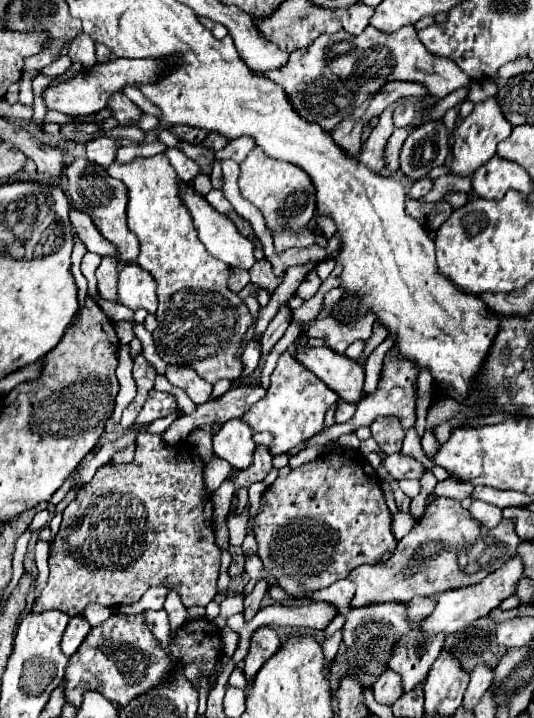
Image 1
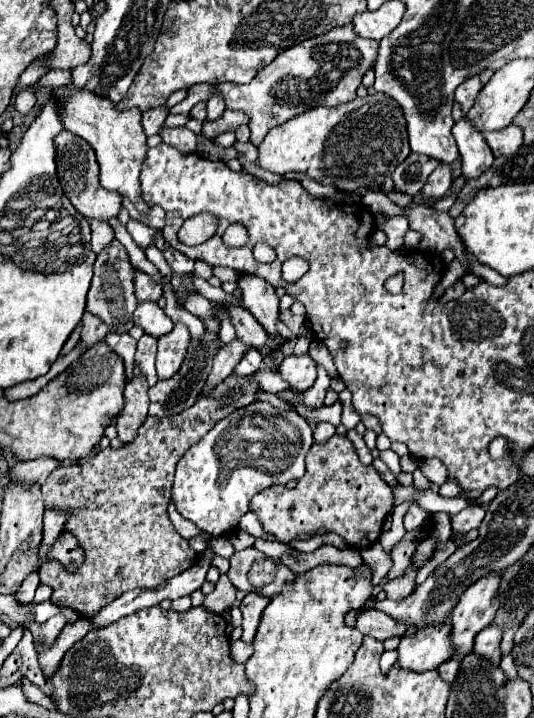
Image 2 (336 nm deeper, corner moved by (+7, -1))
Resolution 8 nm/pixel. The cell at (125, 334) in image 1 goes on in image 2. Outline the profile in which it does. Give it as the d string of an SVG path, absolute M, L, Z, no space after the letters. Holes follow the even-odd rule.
M141 302L133 312L133 320L145 330L145 334L151 334L155 338L173 330L171 318L159 308L157 302Z

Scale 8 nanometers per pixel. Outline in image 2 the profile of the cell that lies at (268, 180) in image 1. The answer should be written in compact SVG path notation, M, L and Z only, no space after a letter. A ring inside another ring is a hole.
M379 92L355 98L337 108L311 108L269 130L257 150L259 156L255 164L263 170L273 174L303 170L315 182L335 184L343 192L363 192L381 186L385 176L389 176L411 152L401 108L395 100L389 100L389 96Z

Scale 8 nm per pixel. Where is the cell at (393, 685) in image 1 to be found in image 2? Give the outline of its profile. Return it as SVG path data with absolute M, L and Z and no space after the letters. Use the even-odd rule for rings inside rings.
M449 624L441 628L423 628L421 632L409 632L409 636L401 638L401 644L397 648L397 666L411 672L425 672L435 670L441 662L449 660Z

